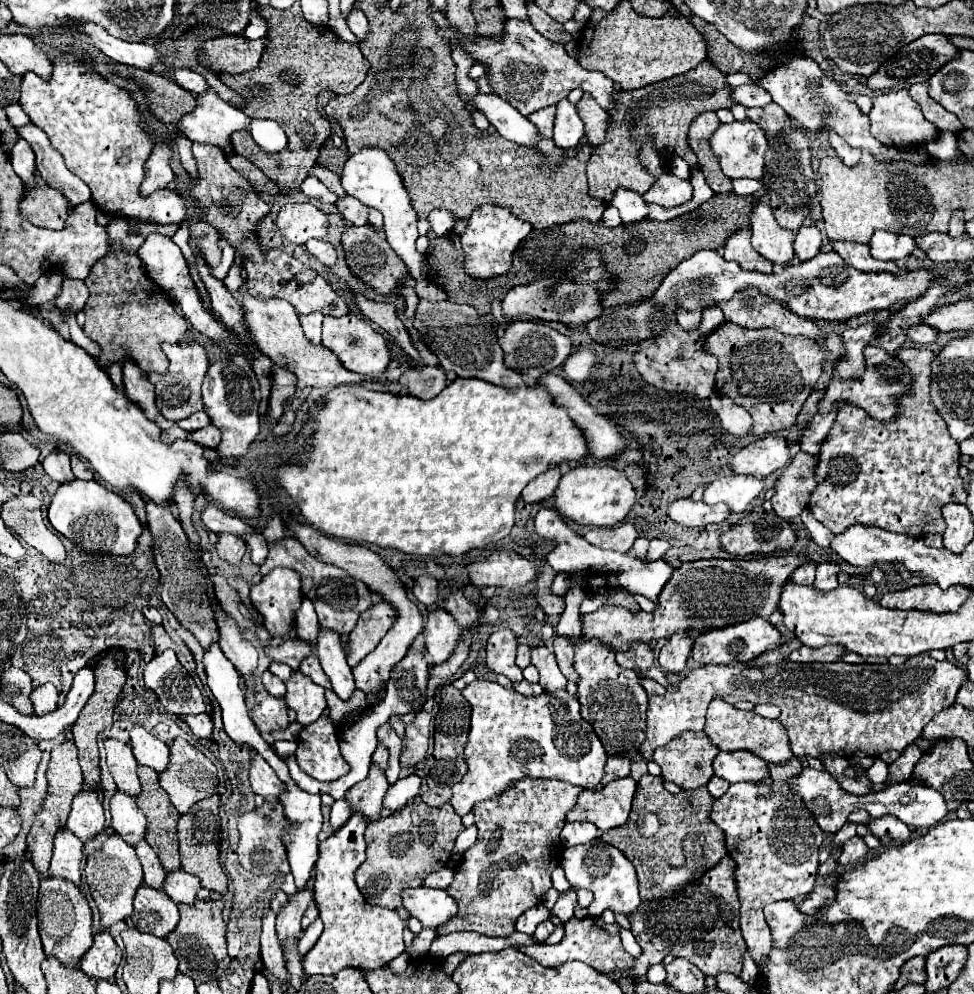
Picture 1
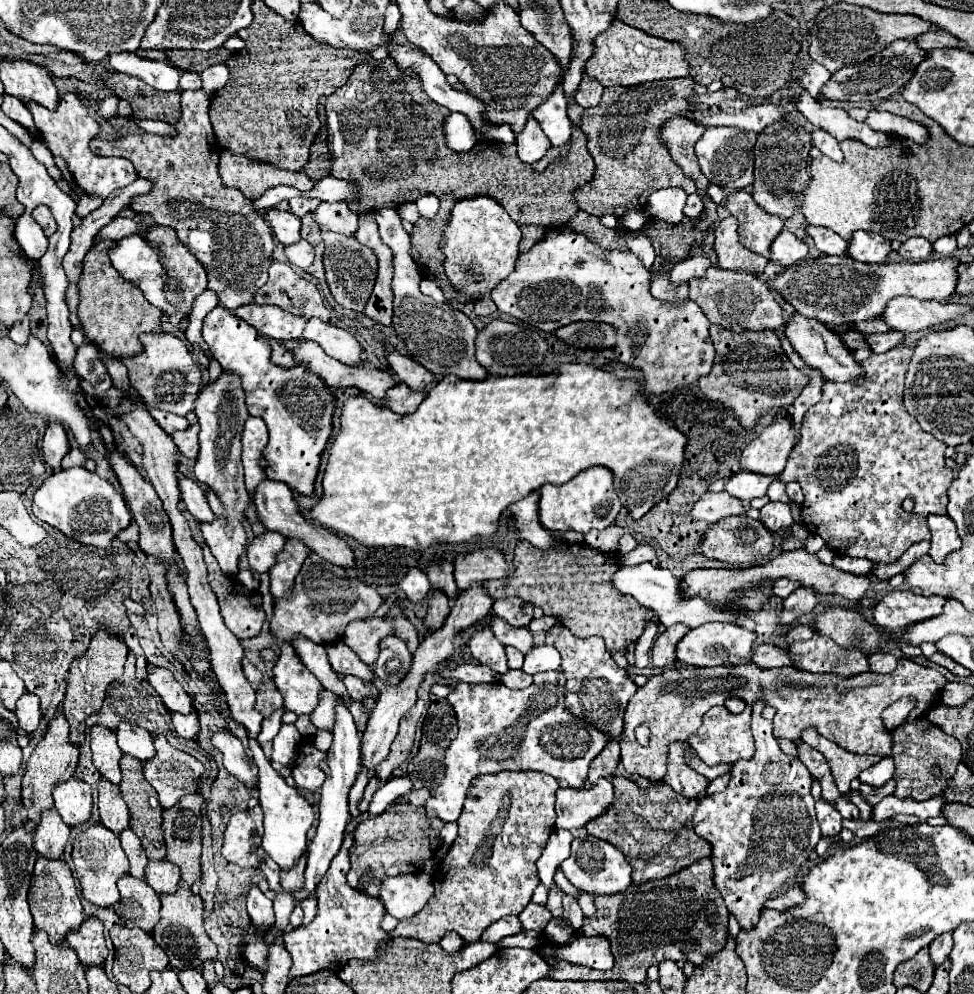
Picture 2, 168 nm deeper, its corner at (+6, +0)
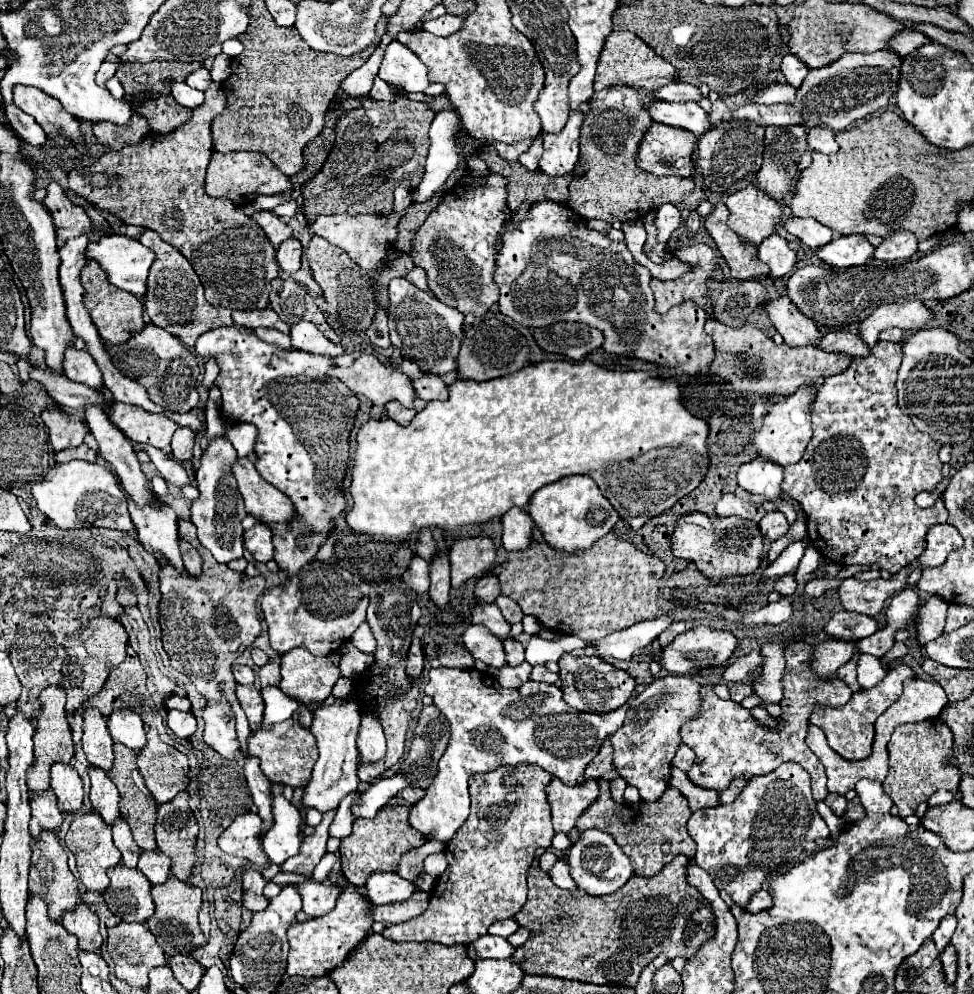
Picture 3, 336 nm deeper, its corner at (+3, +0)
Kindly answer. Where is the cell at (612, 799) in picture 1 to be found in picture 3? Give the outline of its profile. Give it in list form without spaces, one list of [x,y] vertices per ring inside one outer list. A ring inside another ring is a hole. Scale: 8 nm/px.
[[[552,778],[546,790],[546,798],[552,810],[552,824],[554,832],[564,832],[568,834],[576,818],[598,798],[598,782],[596,780],[586,780],[584,784],[578,786],[566,786],[558,778]]]

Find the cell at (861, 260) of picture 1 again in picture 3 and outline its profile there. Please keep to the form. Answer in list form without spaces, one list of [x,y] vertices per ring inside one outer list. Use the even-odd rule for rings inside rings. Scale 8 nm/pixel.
[[[790,216],[782,222],[782,226],[788,230],[788,234],[796,236],[808,248],[820,248],[834,238],[834,232],[816,220],[804,220],[798,216]]]

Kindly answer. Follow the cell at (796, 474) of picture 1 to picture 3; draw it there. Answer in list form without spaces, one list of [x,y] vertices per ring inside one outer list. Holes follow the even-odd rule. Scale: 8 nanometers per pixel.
[[[768,512],[760,524],[758,524],[760,532],[764,538],[768,538],[770,542],[782,538],[786,532],[788,532],[788,522],[786,522],[786,516],[782,512]]]

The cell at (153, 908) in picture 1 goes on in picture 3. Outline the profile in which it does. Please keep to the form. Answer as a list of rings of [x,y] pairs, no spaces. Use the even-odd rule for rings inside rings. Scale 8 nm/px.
[[[124,864],[114,866],[112,870],[108,870],[108,878],[110,878],[110,890],[104,892],[104,900],[108,910],[122,918],[124,922],[146,922],[152,914],[154,914],[154,902],[150,898],[150,882],[144,878],[144,874],[140,874],[140,870],[136,868],[126,868]]]

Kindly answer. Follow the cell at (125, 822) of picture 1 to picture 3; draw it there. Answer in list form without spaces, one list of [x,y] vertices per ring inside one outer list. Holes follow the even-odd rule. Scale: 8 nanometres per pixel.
[[[92,766],[88,770],[88,776],[90,776],[90,802],[94,810],[102,816],[102,820],[106,824],[112,824],[120,816],[118,810],[120,794],[104,770]]]

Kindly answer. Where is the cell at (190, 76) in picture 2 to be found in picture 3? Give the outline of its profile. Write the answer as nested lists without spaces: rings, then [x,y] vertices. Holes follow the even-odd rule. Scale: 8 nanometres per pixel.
[[[202,66],[202,68],[196,70],[196,72],[192,72],[192,74],[186,78],[186,84],[192,86],[192,88],[196,88],[196,90],[206,90],[210,82],[212,82],[212,78],[210,78],[210,70],[208,70],[206,66]]]

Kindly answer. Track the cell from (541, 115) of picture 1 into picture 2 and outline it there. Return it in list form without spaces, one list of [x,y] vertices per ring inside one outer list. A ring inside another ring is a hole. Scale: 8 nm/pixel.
[[[529,118],[529,122],[525,124],[525,130],[521,130],[521,134],[517,134],[517,156],[523,162],[539,162],[545,152],[551,148],[549,138],[543,134],[541,126],[537,126],[535,118]]]

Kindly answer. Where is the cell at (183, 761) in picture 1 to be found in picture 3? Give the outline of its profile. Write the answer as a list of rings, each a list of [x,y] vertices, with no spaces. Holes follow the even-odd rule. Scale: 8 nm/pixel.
[[[156,728],[146,730],[146,746],[138,752],[138,770],[158,804],[170,802],[188,786],[188,758],[158,738]]]

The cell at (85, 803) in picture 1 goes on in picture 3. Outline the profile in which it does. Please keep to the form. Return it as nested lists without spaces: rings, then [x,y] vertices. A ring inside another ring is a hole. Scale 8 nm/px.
[[[52,764],[50,768],[50,788],[58,798],[60,812],[78,812],[82,806],[84,790],[78,772],[70,764]]]

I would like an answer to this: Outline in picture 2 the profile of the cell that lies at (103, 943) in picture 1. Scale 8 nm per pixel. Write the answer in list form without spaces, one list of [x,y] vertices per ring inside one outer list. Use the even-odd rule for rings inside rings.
[[[87,918],[77,932],[67,936],[67,944],[77,952],[81,964],[89,966],[103,966],[107,958],[107,946],[103,938],[103,924],[97,918]]]

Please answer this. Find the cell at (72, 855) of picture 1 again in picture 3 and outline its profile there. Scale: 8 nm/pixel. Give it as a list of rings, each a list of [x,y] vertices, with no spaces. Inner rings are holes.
[[[52,790],[30,792],[30,808],[32,808],[32,818],[30,818],[32,838],[38,838],[42,830],[56,832],[60,828],[62,812],[56,806],[56,796],[52,794]]]

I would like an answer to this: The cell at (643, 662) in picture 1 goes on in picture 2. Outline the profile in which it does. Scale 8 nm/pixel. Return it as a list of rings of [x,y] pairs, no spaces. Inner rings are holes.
[[[517,542],[513,560],[515,572],[503,580],[489,582],[489,596],[519,596],[533,606],[543,608],[547,616],[563,618],[563,624],[577,638],[601,636],[609,652],[625,654],[625,642],[635,642],[641,636],[643,624],[653,618],[653,612],[611,586],[611,576],[619,568],[615,560],[615,554],[603,554],[585,544],[563,542],[559,548],[543,552],[527,542]]]

